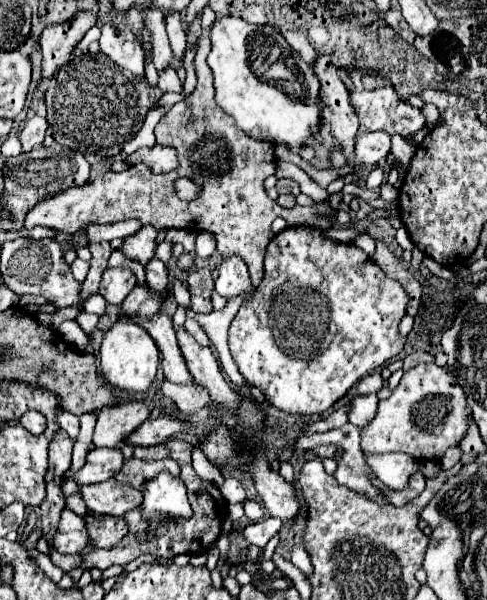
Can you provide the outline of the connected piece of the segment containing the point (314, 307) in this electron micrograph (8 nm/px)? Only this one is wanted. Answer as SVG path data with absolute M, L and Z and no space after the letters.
M287 227L267 245L263 279L229 327L229 351L239 373L249 385L265 393L269 405L295 415L323 413L359 379L403 351L405 339L399 335L399 321L405 317L407 301L405 289L389 279L359 247L333 241L317 227Z

